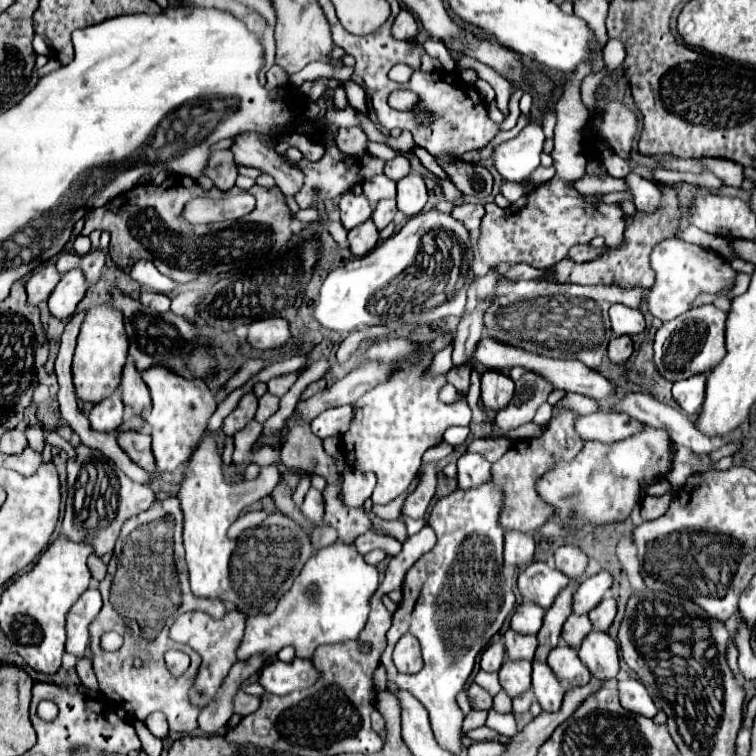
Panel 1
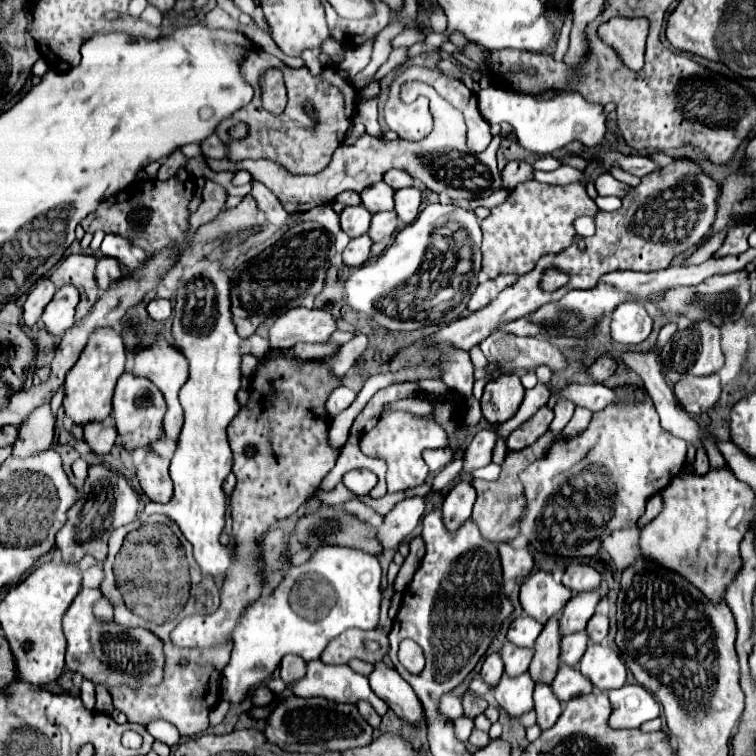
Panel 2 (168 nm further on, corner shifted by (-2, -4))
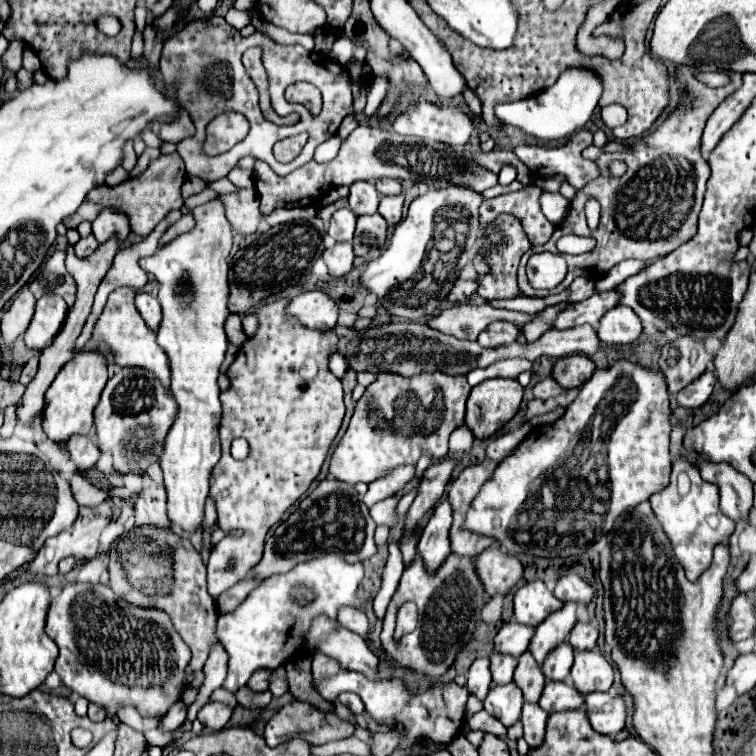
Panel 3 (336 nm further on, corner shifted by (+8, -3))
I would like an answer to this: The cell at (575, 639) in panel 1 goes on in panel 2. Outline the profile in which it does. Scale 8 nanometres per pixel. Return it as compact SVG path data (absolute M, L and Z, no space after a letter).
M572 633L568 637L562 637L560 641L560 661L574 667L582 659L584 651L588 645L588 635L586 633Z

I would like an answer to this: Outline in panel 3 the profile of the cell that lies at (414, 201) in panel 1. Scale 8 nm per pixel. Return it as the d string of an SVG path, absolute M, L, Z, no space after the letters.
M404 194L382 196L378 212L386 218L388 224L398 224L402 220L402 206L404 206Z

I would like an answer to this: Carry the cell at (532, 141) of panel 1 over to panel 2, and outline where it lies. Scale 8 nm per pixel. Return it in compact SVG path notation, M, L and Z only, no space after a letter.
M488 87L478 93L478 107L490 125L500 124L501 121L510 123L520 145L540 155L562 149L572 141L578 141L588 149L596 149L598 145L602 145L602 137L606 133L604 107L586 101L580 93L572 91L556 91L550 99L536 99L532 95Z

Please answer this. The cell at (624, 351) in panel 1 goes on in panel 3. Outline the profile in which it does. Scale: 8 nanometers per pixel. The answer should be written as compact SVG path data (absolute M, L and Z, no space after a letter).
M574 354L574 356L560 358L556 362L552 378L564 388L580 388L586 380L590 380L594 370L596 370L596 366L588 356Z

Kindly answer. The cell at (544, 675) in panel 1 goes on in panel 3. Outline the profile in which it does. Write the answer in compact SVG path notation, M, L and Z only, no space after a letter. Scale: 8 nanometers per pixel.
M526 702L522 708L522 726L524 726L524 740L530 748L536 748L542 744L544 728L546 728L548 712L542 712L538 704Z

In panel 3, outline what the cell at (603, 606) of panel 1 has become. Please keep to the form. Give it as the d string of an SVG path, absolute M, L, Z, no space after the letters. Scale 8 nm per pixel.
M578 622L568 638L568 642L576 650L592 650L596 648L596 640L598 640L598 628L594 622Z

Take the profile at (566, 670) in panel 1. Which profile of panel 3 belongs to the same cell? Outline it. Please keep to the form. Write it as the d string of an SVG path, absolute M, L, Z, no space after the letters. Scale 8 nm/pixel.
M564 680L564 682L548 682L544 686L542 698L538 702L548 714L552 712L560 712L560 710L572 710L572 708L582 708L584 706L584 698L582 694L574 688L572 682Z

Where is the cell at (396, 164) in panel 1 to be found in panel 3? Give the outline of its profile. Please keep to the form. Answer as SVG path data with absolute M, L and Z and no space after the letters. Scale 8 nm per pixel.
M382 178L382 180L376 180L376 190L380 194L400 194L402 192L402 184L394 178Z

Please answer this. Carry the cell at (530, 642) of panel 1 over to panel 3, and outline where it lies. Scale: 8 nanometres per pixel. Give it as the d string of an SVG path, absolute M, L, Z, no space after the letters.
M494 652L494 654L490 656L492 682L494 682L494 684L508 684L508 682L512 682L516 664L518 664L518 658L506 656L506 654L500 654L500 652Z

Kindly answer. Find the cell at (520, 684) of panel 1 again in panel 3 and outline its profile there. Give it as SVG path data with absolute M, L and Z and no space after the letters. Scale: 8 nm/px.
M510 682L510 684L492 684L490 692L484 700L484 710L498 718L506 728L512 726L520 718L522 710L522 690Z

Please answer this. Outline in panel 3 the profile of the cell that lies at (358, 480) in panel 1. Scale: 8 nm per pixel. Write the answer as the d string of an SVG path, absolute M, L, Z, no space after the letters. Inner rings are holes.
M378 372L378 380L370 384L366 394L356 402L350 426L332 454L330 476L346 484L370 484L390 468L416 464L422 450L428 450L434 460L442 460L448 454L448 438L452 430L464 420L468 394L470 386L466 376L422 372L418 376L404 378ZM418 420L432 420L432 430L420 430Z

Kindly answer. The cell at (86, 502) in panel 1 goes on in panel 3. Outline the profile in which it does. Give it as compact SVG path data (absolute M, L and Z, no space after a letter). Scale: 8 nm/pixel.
M102 502L102 504L94 506L94 508L82 506L82 508L80 508L80 516L78 516L78 520L74 522L74 526L70 528L70 532L60 532L60 534L56 534L56 536L48 538L48 540L44 542L42 550L38 552L36 560L30 562L30 570L32 570L34 574L40 572L40 574L46 574L46 576L54 576L54 574L58 572L58 562L60 562L62 558L66 558L66 556L74 556L76 560L90 560L90 558L94 558L96 552L98 552L100 534L102 534L102 530L104 530L112 520L114 520L114 512L112 512L110 502Z

